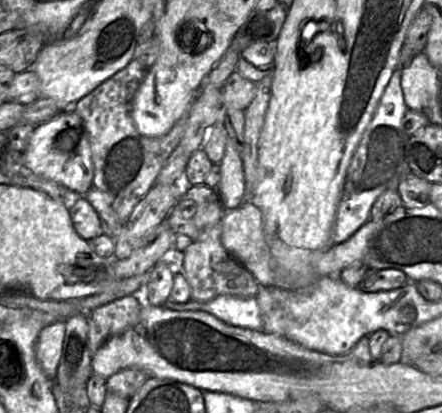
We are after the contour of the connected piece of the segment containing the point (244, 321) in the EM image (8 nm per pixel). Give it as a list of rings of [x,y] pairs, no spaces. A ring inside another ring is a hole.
[[[221,295],[206,302],[191,298],[184,303],[176,303],[169,298],[164,307],[179,311],[207,312],[228,324],[256,331],[262,330],[263,326],[258,302],[254,297]]]

